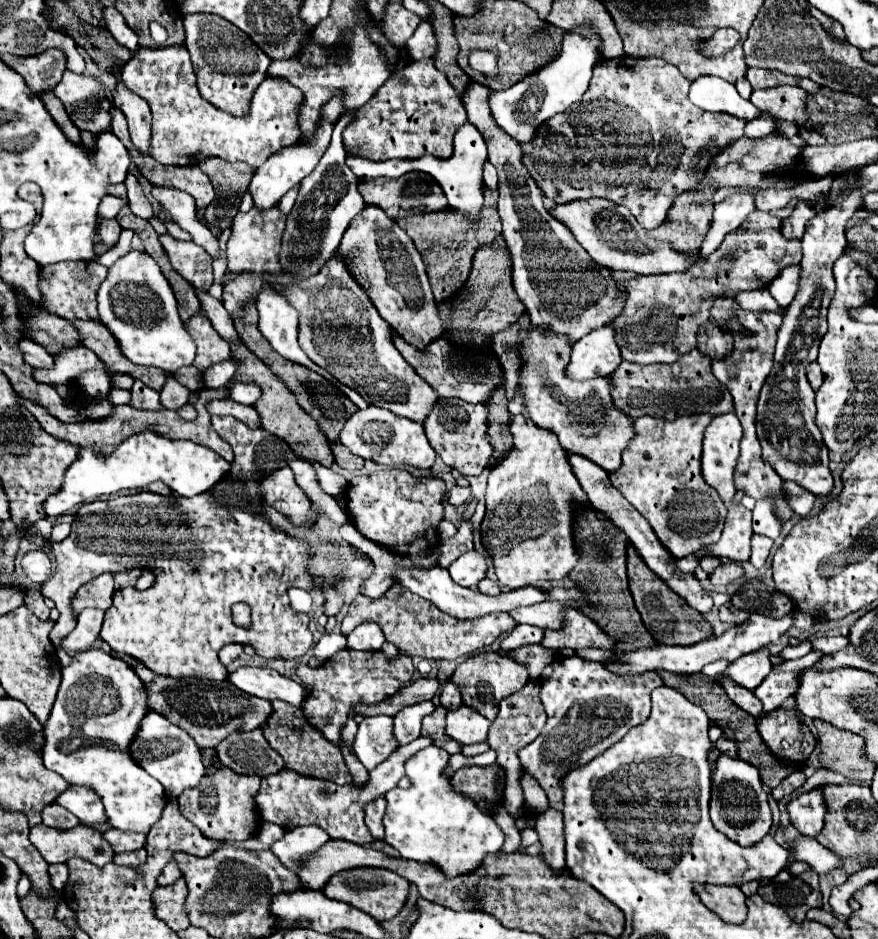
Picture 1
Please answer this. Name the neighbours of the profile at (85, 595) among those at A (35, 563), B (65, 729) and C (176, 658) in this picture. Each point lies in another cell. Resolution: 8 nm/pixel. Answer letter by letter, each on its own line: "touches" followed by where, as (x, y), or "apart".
A: apart
B: touches (91, 607)
C: touches (83, 585)

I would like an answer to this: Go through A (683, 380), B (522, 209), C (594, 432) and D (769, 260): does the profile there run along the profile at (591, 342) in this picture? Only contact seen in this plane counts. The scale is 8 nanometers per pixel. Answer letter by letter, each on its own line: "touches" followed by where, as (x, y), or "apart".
A: touches (615, 368)
B: touches (588, 333)
C: touches (574, 379)
D: touches (615, 341)

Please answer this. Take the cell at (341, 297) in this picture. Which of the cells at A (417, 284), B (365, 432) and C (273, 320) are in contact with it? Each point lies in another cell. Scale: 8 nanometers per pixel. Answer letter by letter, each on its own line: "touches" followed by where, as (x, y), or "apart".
A: touches (364, 293)
B: touches (396, 415)
C: touches (312, 359)

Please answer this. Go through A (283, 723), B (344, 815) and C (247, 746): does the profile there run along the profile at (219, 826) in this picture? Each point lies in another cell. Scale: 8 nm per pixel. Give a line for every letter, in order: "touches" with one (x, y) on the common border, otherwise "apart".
A: apart
B: touches (256, 803)
C: touches (232, 769)

